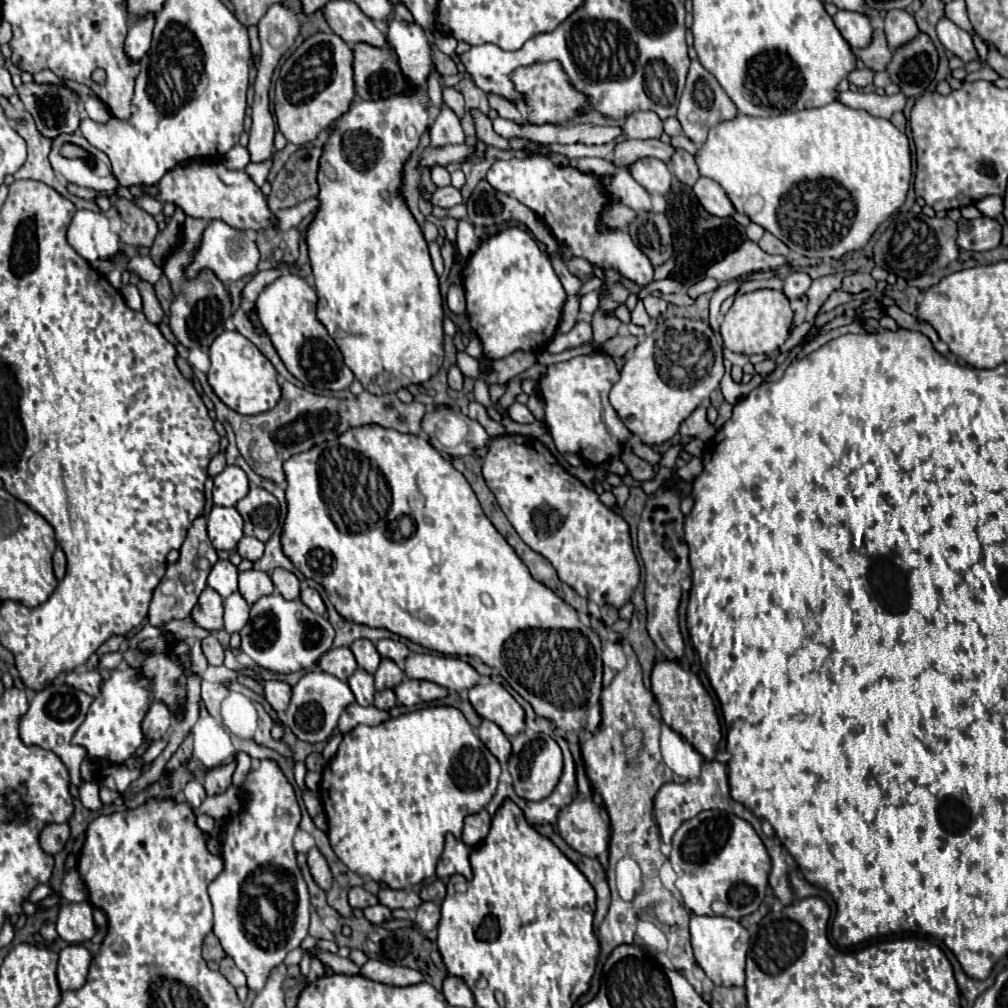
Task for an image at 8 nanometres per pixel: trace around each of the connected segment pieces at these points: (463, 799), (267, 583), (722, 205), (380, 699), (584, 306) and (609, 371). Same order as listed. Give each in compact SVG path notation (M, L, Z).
M435 706L435 708L421 708L409 714L403 714L399 718L391 718L375 728L359 724L357 728L353 728L349 734L343 736L343 742L339 744L337 756L327 764L327 768L323 770L323 782L319 788L319 796L325 808L325 816L327 816L327 834L331 840L331 846L335 850L335 854L339 856L339 860L353 872L357 872L359 876L369 876L375 882L381 882L393 890L405 890L411 888L427 878L435 876L435 864L443 852L445 846L445 838L447 834L453 834L457 840L461 840L461 832L463 832L463 820L465 816L477 814L481 810L487 808L489 800L495 796L497 792L497 782L499 782L499 774L501 774L501 766L497 762L497 758L485 748L485 744L479 740L479 736L473 732L473 728L469 726L469 722L465 720L465 716L451 706Z
M259 570L239 572L239 592L247 600L247 604L257 602L261 596L273 594L273 590L275 586L267 572L259 572Z
M699 176L699 180L693 184L693 194L699 198L701 206L713 216L725 218L735 212L731 200L723 192L723 188L705 176Z
M381 690L381 692L377 692L373 704L375 704L377 708L381 708L381 710L391 710L391 708L397 704L393 690Z
M593 290L591 294L585 294L585 296L581 298L581 310L583 310L583 312L593 314L593 312L599 308L599 304L601 304L601 290Z
M595 352L589 356L577 356L567 362L553 364L539 382L541 398L545 400L545 424L559 452L579 454L589 462L589 450L595 448L595 456L613 458L621 454L621 448L631 440L631 432L619 420L617 412L609 404L609 390L619 380L619 370L611 356Z

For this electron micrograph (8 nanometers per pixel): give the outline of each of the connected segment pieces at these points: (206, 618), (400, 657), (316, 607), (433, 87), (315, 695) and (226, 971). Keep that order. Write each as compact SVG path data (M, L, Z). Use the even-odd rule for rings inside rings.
M205 588L199 596L199 602L193 610L193 620L197 626L219 632L223 630L223 598L213 592L213 588Z
M379 640L377 642L377 652L381 654L381 658L389 658L395 664L401 666L403 660L407 658L407 654L409 654L409 648L399 640Z
M305 586L305 588L301 590L301 600L303 600L313 612L325 614L325 604L323 604L323 600L321 600L321 596L319 596L319 592L317 592L315 588Z
M435 69L431 70L431 74L427 80L427 93L431 100L432 106L440 109L443 103L442 88L440 85L439 76Z
M313 670L313 672L307 672L293 686L293 696L291 696L289 708L285 710L285 724L293 730L293 734L297 738L301 738L305 742L323 742L337 728L337 720L339 720L339 714L343 712L343 708L347 708L353 702L355 702L355 696L353 696L351 688L347 686L347 682L335 678L327 672Z
M225 956L221 962L219 962L219 972L229 980L229 984L233 984L235 988L239 988L239 986L245 986L245 974L235 966L235 962L229 958L229 956Z

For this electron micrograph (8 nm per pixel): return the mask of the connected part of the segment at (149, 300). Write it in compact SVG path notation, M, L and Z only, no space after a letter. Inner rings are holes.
M139 280L137 282L137 288L139 288L141 296L143 296L143 314L147 316L149 322L159 324L161 318L163 318L163 308L161 308L161 304L157 300L157 294L155 294L153 284L149 284L145 280Z

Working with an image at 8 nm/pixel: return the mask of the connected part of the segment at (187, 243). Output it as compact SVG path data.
M187 218L183 224L183 244L163 264L163 272L169 278L171 288L173 288L169 326L175 334L175 338L187 348L199 348L197 344L209 348L211 342L225 330L225 322L233 314L231 294L229 294L227 286L221 280L217 280L217 276L213 276L213 272L203 268L195 278L185 276L185 268L193 262L193 256L201 244L201 236L203 236L205 226L207 226L205 220Z

